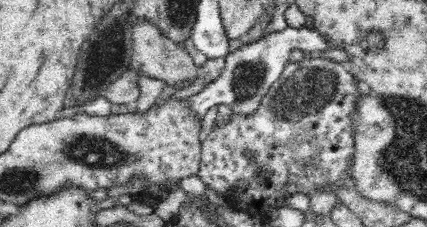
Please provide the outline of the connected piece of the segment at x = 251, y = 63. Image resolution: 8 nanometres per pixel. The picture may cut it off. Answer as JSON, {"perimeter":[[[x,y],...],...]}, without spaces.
{"perimeter":[[[286,25],[285,29],[281,31],[274,31],[269,35],[263,34],[258,41],[230,51],[226,55],[226,65],[220,76],[200,93],[186,97],[184,99],[186,108],[200,120],[212,106],[222,104],[230,105],[234,118],[248,117],[248,115],[256,113],[262,104],[262,99],[270,92],[272,85],[284,72],[289,63],[290,53],[294,49],[301,49],[306,53],[317,53],[326,51],[330,47],[327,47],[326,40],[320,37],[313,28],[292,28]]]}

